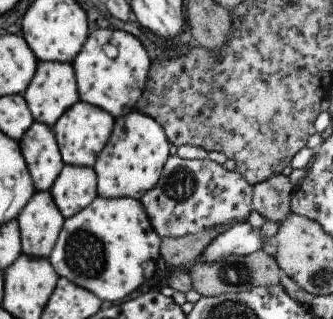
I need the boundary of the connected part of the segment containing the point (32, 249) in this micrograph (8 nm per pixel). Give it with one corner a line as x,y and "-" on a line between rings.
35,192
16,220
21,253
30,258
47,260
64,220
49,192

